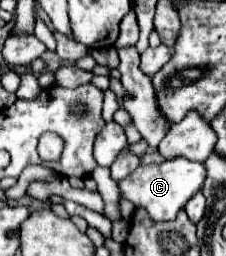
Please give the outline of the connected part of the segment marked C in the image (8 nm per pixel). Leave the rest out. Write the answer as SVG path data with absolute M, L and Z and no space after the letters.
M185 158L165 160L163 164L143 166L139 164L135 172L131 172L127 178L119 180L119 190L125 200L129 200L135 208L145 208L151 220L155 222L167 222L177 216L177 212L187 204L187 200L201 190L205 180L205 168L201 162L191 162Z

